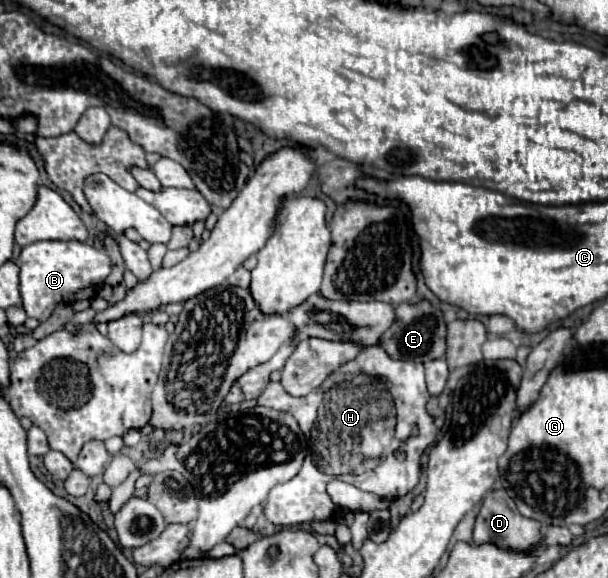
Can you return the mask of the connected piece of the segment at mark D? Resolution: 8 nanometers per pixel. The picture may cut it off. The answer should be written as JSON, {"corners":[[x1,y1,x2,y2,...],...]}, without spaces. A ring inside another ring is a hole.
{"corners":[[494,490,492,496,484,498,474,524,474,544,496,544,502,550,530,554,536,546,542,544,542,538,544,534,540,522,532,518,524,518,504,490]]}

